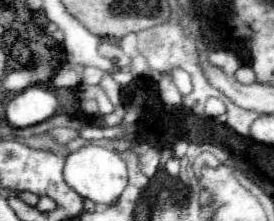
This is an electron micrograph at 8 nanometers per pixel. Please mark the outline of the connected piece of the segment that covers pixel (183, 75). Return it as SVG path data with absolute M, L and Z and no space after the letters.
M174 69L174 71L172 71L172 77L174 77L174 83L176 83L176 87L180 89L180 93L188 93L188 91L190 91L190 75L188 75L186 71Z

